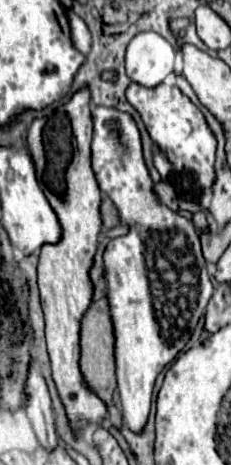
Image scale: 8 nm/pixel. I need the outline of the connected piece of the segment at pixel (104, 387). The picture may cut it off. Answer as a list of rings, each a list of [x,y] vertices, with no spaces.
[[[107,299],[95,301],[87,313],[81,319],[81,357],[79,357],[79,371],[83,375],[85,385],[97,393],[97,397],[107,405],[109,411],[109,419],[115,427],[121,427],[121,415],[117,413],[111,395],[113,389],[117,385],[115,381],[115,353],[113,353],[113,325],[111,325],[111,317],[109,317],[109,303]]]

